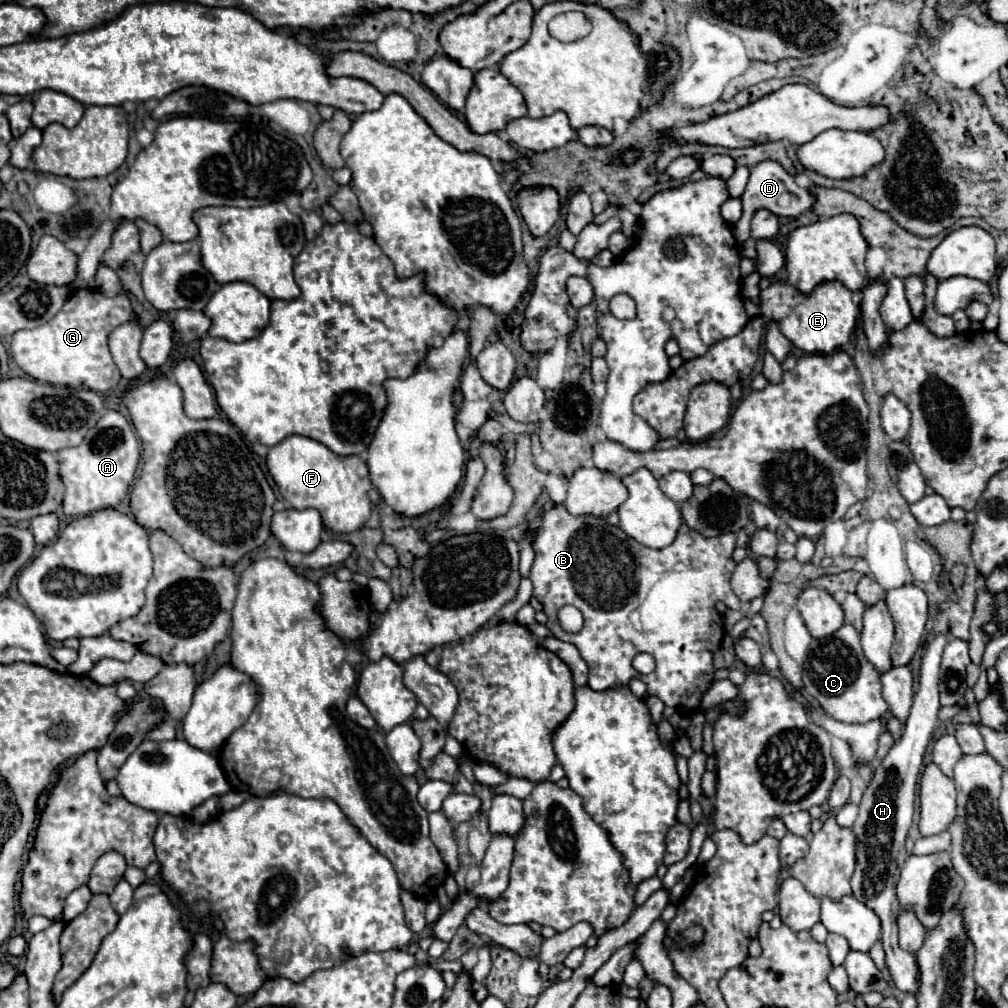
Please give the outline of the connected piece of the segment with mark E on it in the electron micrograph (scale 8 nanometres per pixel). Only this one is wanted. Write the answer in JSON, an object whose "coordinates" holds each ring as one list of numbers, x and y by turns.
{"coordinates":[[839,281,821,283,811,295,801,295,787,283,771,283,759,293,761,317,775,321,779,331,805,353,833,353,843,347,853,333,853,327,861,315,853,303,853,293]]}

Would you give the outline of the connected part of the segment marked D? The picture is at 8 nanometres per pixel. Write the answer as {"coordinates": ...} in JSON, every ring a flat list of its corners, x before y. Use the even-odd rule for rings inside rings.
{"coordinates":[[761,161,759,165,753,165,751,167,751,173,749,173,749,181,747,181,747,187,741,195,741,201,743,201,743,215,741,219,733,225,733,235,739,243,745,243,749,239,749,225,751,225,751,219,757,211,761,209,767,209,771,211,773,215,779,215,779,217,797,217,801,213,807,213,815,201,815,197,811,195,809,189,801,189,795,179,775,161]]}

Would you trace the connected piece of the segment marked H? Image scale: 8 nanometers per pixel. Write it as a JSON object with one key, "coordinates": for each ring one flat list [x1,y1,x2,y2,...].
{"coordinates":[[937,633,931,639,931,643,925,647,925,655,919,667,919,691,915,693,911,715,905,723,903,735,889,749,881,765,875,767,873,777,863,791,863,799,859,803,859,815,853,823,853,833,857,837,857,867,851,877,851,889,853,889,853,895,859,901,863,901,869,909,873,909,881,919,881,941,887,953,889,973,897,989,907,993,917,993,919,989,919,967,917,967,915,955,899,949,897,945,897,917,901,907,895,895,895,885,897,885,901,867,909,857,905,851,905,839,913,823,915,787,917,787,919,771,923,767,923,755,933,735,937,713,941,709,939,691,937,691,939,665,941,665,943,649,949,639,951,639,949,633]]}

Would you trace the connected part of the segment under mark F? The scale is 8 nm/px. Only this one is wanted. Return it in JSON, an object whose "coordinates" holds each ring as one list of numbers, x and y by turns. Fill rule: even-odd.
{"coordinates":[[291,435,269,449,267,469,279,493,285,501,291,503,293,509,317,509,325,527,337,535,363,529,367,519,371,517,371,501,367,493,373,489,373,485,369,481,367,465,359,455,343,457,315,439]]}

